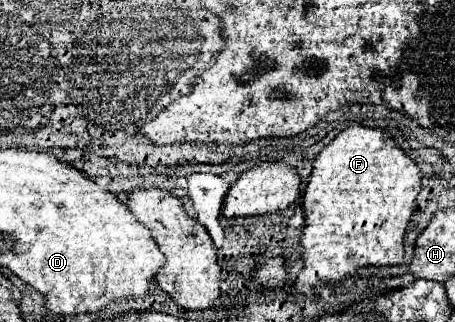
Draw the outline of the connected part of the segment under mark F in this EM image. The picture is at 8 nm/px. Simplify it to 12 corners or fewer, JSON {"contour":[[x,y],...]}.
{"contour":[[349,124],[303,194],[297,292],[403,264],[421,172]]}

